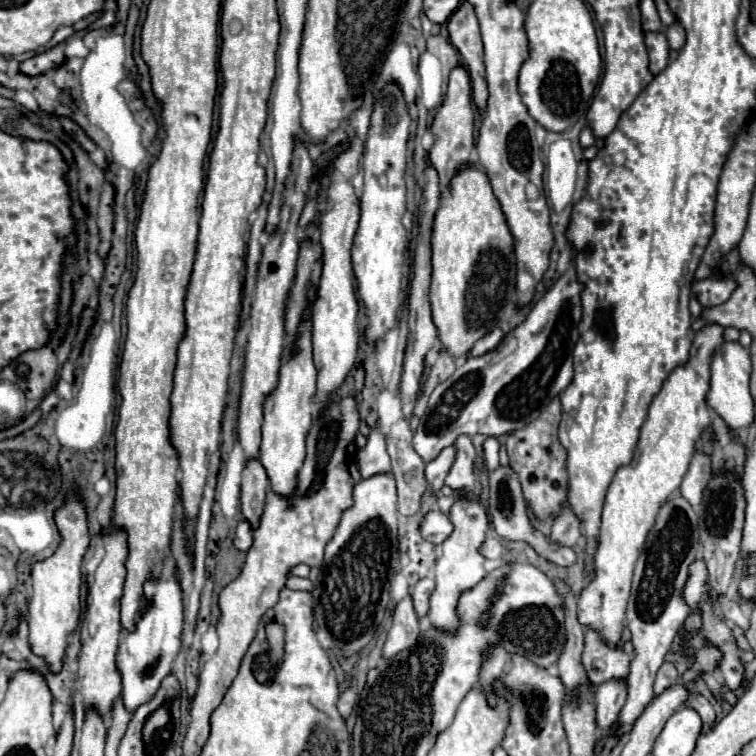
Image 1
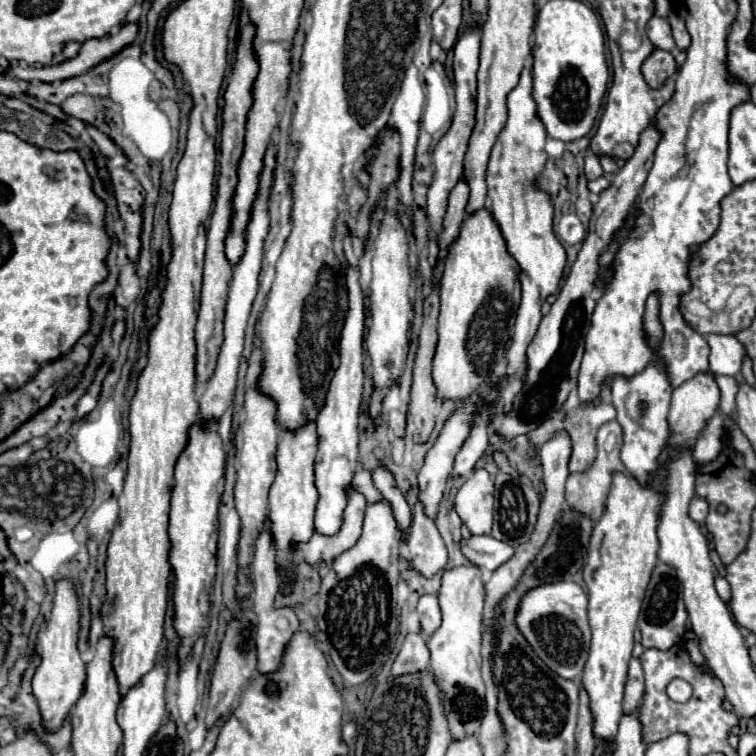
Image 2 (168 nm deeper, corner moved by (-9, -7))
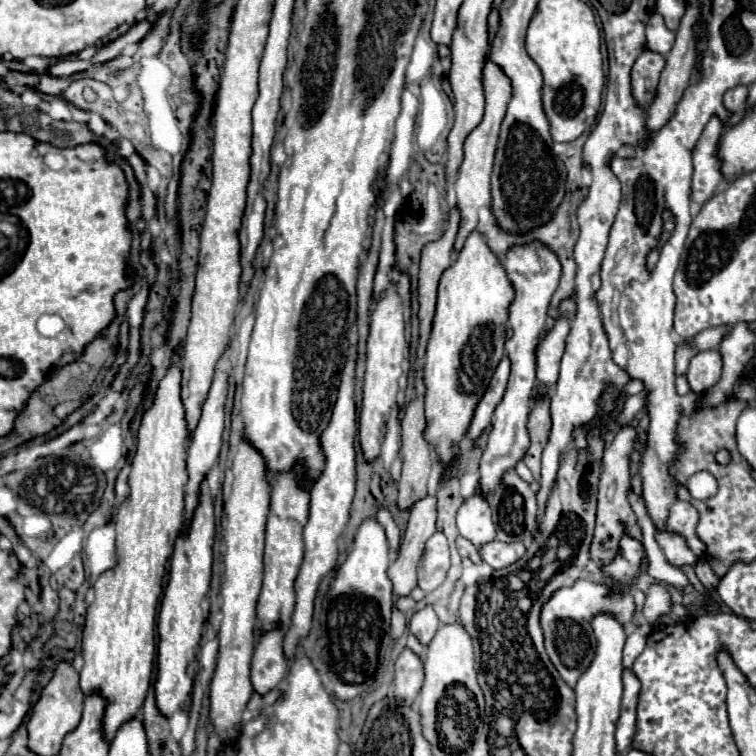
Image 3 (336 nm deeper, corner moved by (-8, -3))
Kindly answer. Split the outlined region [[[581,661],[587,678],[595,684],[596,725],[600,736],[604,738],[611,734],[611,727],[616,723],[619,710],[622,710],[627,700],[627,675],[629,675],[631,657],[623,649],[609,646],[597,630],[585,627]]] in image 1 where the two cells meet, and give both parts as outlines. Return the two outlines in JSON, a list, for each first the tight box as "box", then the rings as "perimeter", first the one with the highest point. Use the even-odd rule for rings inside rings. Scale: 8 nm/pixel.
[{"box":[581,627,631,685],"perimeter":[[[585,627],[581,661],[587,678],[597,685],[612,678],[627,678],[631,657],[623,649],[609,646],[597,630]]]},{"box":[595,678,627,738],"perimeter":[[[612,678],[610,681],[601,682],[595,685],[595,709],[596,725],[602,738],[611,734],[611,727],[616,723],[619,710],[622,710],[627,700],[627,678]]]}]

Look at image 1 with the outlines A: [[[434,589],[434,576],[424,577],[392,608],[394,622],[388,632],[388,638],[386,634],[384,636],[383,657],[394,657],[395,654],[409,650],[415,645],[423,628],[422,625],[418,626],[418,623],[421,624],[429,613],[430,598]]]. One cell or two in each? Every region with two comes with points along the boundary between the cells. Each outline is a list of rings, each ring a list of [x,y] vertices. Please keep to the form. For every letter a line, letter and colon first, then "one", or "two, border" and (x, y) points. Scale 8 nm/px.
A: two, border (409, 593), (413, 609), (421, 620)

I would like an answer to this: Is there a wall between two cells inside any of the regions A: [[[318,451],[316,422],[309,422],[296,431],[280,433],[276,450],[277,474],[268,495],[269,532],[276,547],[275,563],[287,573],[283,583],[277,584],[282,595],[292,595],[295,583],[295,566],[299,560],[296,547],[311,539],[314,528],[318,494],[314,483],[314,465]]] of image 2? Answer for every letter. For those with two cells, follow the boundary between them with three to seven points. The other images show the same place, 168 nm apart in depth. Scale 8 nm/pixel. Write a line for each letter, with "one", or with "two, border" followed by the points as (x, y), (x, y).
A: one

